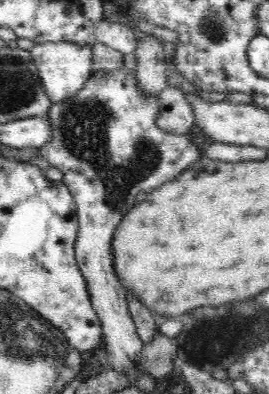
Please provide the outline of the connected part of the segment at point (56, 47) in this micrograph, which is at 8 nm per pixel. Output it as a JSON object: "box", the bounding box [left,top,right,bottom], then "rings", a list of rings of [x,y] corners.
{"box":[29,41,93,103],"rings":[[[67,41],[47,42],[37,44],[29,53],[38,68],[43,90],[52,103],[75,96],[75,92],[83,88],[92,72],[93,46],[75,45]]]}

